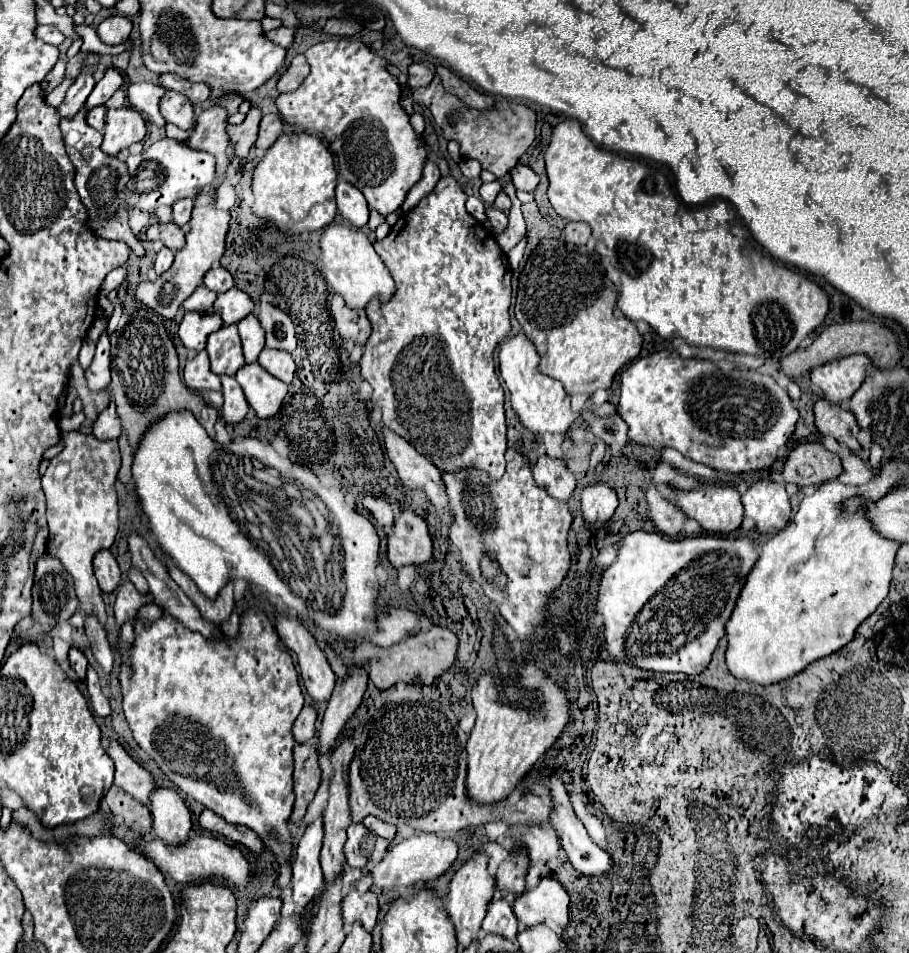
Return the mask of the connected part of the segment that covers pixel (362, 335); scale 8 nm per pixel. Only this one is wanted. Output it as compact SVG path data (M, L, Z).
M338 294L332 298L330 310L332 310L332 318L336 322L336 328L346 342L350 342L354 346L364 346L368 342L366 338L370 336L372 330L370 330L370 322L368 322L364 310L348 310L344 306L344 300Z

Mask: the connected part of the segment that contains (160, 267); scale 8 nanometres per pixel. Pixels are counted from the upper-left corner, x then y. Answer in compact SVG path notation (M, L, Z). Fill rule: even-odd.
M162 248L162 250L156 254L156 262L154 262L156 274L158 274L158 276L164 274L164 272L172 266L172 262L174 262L174 252L172 252L170 248Z

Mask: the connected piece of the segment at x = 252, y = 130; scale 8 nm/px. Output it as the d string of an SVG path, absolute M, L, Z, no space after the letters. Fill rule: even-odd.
M252 106L252 110L248 112L246 120L240 124L240 126L232 126L228 124L228 136L230 136L230 144L234 146L234 154L236 158L230 160L230 166L234 170L240 170L246 156L248 156L248 150L250 146L254 146L258 138L260 124L260 110L256 106Z

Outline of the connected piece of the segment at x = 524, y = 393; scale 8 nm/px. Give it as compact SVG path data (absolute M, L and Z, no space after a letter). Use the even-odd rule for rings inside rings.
M520 332L500 346L500 376L512 394L512 408L522 426L532 434L558 434L568 430L578 414L570 410L570 396L564 392L564 386L538 370L538 360L540 356L534 344Z

